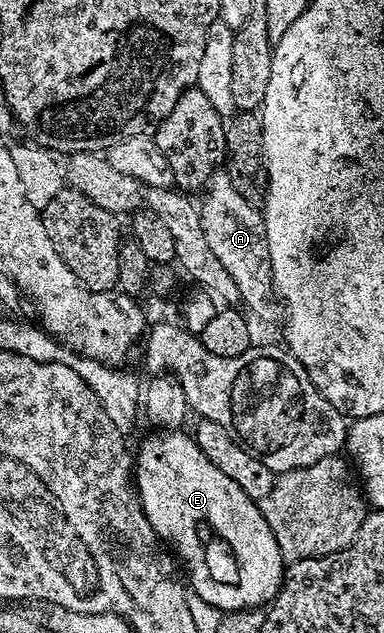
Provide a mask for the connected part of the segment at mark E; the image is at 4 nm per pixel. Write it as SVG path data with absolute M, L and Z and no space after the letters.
M178 428L154 432L158 434L148 435L142 447L136 450L132 477L144 516L148 516L148 524L152 524L158 537L176 555L177 561L186 565L185 577L189 589L200 596L200 600L223 612L265 607L274 601L281 590L284 577L284 559L276 537L262 515L259 503L249 498L236 480L224 476L224 472L220 472L220 468L216 468L216 464L204 456L189 433L182 432Z

